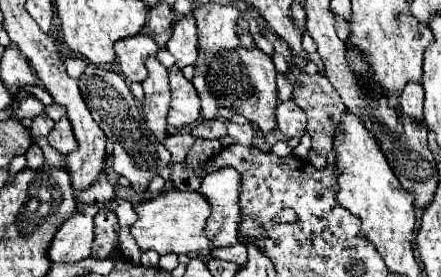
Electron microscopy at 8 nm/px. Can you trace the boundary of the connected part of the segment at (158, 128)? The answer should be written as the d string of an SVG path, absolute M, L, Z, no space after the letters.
M147 57L145 67L149 71L147 79L143 81L145 89L145 123L155 133L159 141L167 137L167 109L169 109L169 81L167 81L167 69L155 59Z

